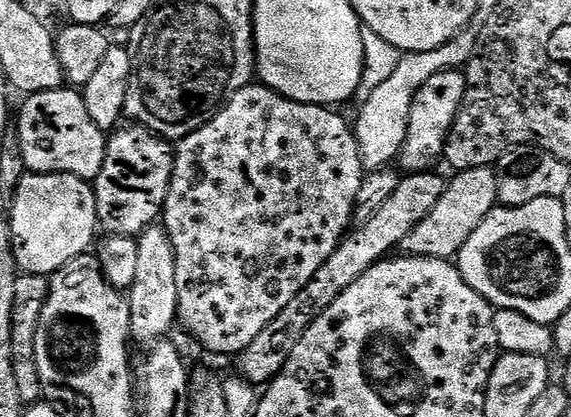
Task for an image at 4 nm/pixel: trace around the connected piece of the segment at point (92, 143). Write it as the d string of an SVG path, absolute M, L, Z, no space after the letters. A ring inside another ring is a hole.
M74 88L45 90L29 95L23 102L26 103L22 111L16 114L16 133L27 171L31 174L71 174L87 180L97 178L100 168L104 168L107 135L92 124L92 116L88 116L88 108L84 108L81 93Z

